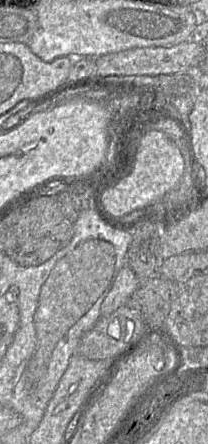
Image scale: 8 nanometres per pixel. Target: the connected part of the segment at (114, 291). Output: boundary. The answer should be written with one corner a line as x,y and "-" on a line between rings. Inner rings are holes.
124,265
101,304
101,316
109,316
126,305
138,286
138,277
128,265

